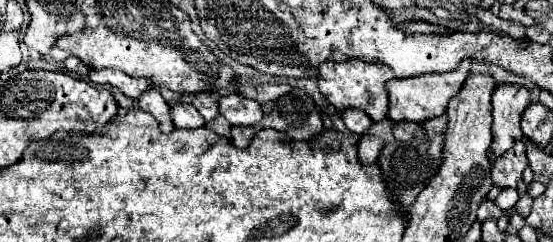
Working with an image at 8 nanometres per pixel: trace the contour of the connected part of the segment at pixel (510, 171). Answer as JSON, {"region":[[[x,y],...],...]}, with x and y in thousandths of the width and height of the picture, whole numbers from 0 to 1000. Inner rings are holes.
{"region":[[[931,583],[928,607],[892,674],[892,690],[888,690],[892,764],[899,764],[906,781],[935,773],[935,756],[942,748],[953,682],[957,682],[957,665],[953,665],[953,640],[949,640],[949,591]]]}

